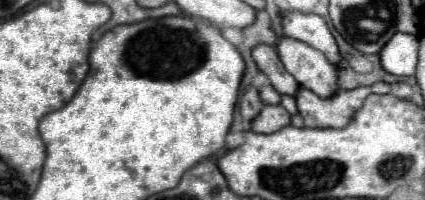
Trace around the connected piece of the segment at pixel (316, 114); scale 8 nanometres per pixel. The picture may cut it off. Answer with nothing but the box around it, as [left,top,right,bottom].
[295,82,391,128]

